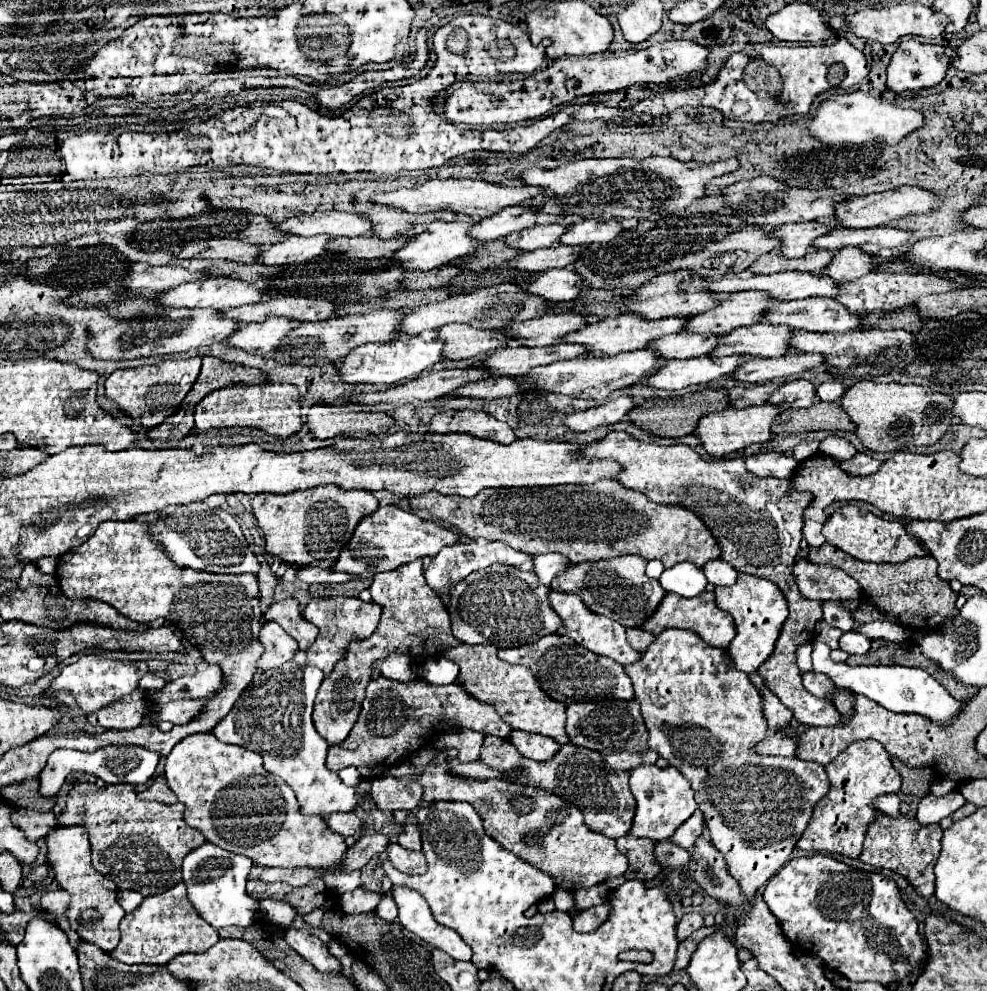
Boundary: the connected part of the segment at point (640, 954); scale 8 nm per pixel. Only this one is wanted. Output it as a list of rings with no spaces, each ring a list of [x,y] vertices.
[[[628,950],[620,953],[618,958],[622,961],[649,963],[653,960],[653,955],[646,950]]]

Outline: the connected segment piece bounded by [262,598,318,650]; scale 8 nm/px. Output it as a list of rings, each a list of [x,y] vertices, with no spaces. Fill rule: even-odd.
[[[296,598],[270,604],[262,616],[264,620],[278,622],[298,642],[300,650],[306,650],[318,636],[318,628],[314,628],[314,624],[308,624],[304,616],[300,616],[300,604]]]

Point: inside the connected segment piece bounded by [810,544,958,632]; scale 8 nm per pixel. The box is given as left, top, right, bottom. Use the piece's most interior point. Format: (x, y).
(911, 594)

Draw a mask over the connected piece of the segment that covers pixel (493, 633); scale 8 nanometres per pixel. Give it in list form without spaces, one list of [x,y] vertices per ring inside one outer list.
[[[502,564],[478,570],[450,588],[452,634],[466,644],[494,644],[498,648],[538,642],[544,634],[554,634],[562,626],[562,620],[550,608],[548,592],[548,586],[538,584],[530,570]]]

